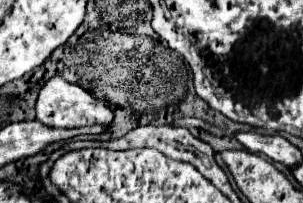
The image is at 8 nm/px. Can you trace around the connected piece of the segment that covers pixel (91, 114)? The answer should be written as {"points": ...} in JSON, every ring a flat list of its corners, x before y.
{"points":[[52,77,44,83,38,101,36,101,36,119,48,127,66,127,66,129,74,129,74,127,84,127,84,125,106,125,112,123,114,113,112,109,100,101,94,99,86,89,82,89,80,85,72,85,68,81,64,81,62,77]]}

